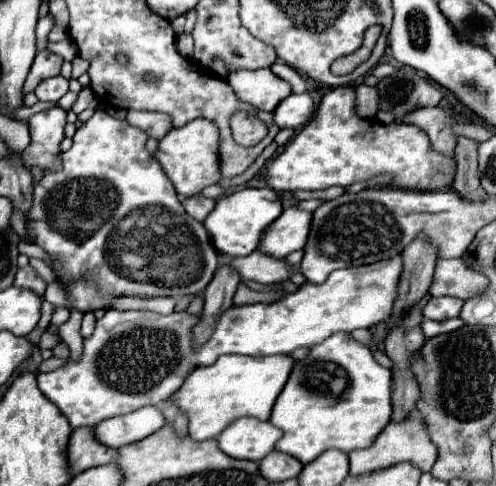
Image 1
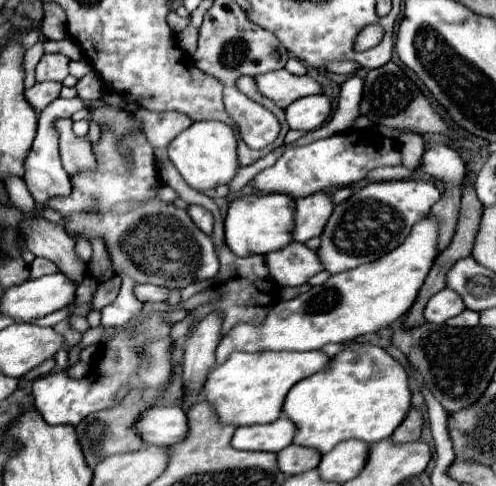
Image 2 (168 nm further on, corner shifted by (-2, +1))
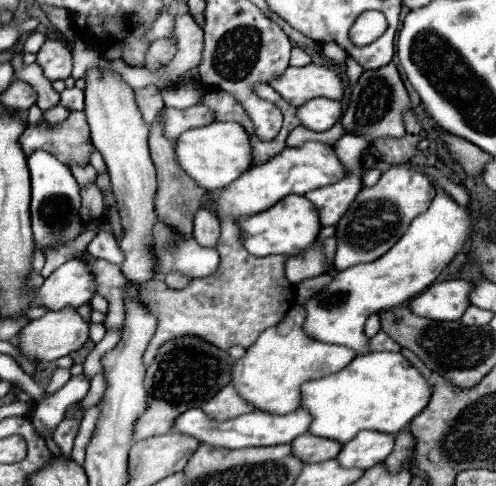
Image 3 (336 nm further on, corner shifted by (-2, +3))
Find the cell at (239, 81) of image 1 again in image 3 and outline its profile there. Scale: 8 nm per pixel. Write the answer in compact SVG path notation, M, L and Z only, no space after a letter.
M314 63L306 67L288 67L284 75L270 81L270 87L294 107L300 107L304 101L314 97L340 101L344 95L340 77L332 69Z

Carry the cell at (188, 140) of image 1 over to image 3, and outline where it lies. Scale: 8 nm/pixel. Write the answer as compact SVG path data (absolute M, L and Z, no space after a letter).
M210 123L190 131L184 131L176 141L176 161L178 165L206 191L228 187L236 177L240 177L250 165L250 145L248 133L242 125L236 123Z

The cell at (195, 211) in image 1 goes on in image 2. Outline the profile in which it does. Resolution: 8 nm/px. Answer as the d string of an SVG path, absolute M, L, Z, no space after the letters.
M190 205L188 215L200 227L200 231L204 231L206 235L212 235L212 231L214 231L214 215L208 209L204 209L202 205Z

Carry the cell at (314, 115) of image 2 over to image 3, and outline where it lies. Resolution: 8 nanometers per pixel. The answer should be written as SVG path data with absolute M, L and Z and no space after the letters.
M316 97L306 101L296 109L296 117L306 129L312 131L326 131L342 117L342 105L334 99Z

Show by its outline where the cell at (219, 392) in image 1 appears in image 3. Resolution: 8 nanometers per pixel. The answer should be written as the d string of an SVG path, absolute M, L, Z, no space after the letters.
M300 305L290 307L280 325L266 329L258 337L258 341L246 349L244 357L232 365L230 373L232 385L236 387L238 395L254 409L272 415L292 413L294 409L300 407L302 383L344 369L344 365L356 355L352 349L344 345L330 345L310 339L302 331L302 321L304 321L304 309Z

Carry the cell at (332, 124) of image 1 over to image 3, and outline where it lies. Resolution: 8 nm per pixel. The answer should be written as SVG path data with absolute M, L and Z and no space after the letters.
M310 141L302 147L286 147L282 153L272 157L272 161L266 161L264 165L252 165L244 175L240 175L230 187L226 187L220 197L216 197L216 211L218 217L232 217L242 219L244 215L260 213L268 207L272 207L282 197L296 193L306 195L312 189L318 189L322 185L332 185L348 175L348 167L338 159L332 145Z

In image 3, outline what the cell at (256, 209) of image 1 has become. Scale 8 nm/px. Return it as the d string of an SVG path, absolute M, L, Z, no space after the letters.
M286 195L274 207L260 211L256 215L250 215L250 217L242 217L236 221L236 225L240 229L240 239L242 239L244 249L256 257L296 255L304 251L316 239L320 231L318 213L314 205L302 195Z

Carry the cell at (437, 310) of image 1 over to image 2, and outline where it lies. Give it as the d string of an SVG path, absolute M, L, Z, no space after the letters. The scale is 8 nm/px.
M446 287L430 297L430 301L424 307L424 317L430 323L444 323L444 321L460 315L464 309L466 307L464 307L460 295L456 295L456 291Z

